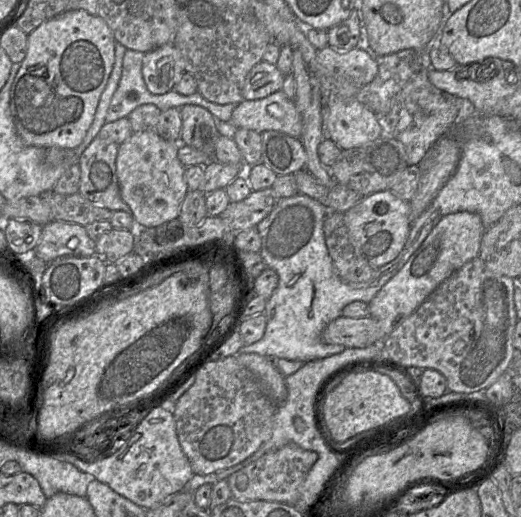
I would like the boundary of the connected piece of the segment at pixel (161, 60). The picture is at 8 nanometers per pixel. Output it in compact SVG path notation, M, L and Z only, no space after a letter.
M174 44L160 46L144 55L142 75L152 94L162 95L169 92L184 73L184 60Z

